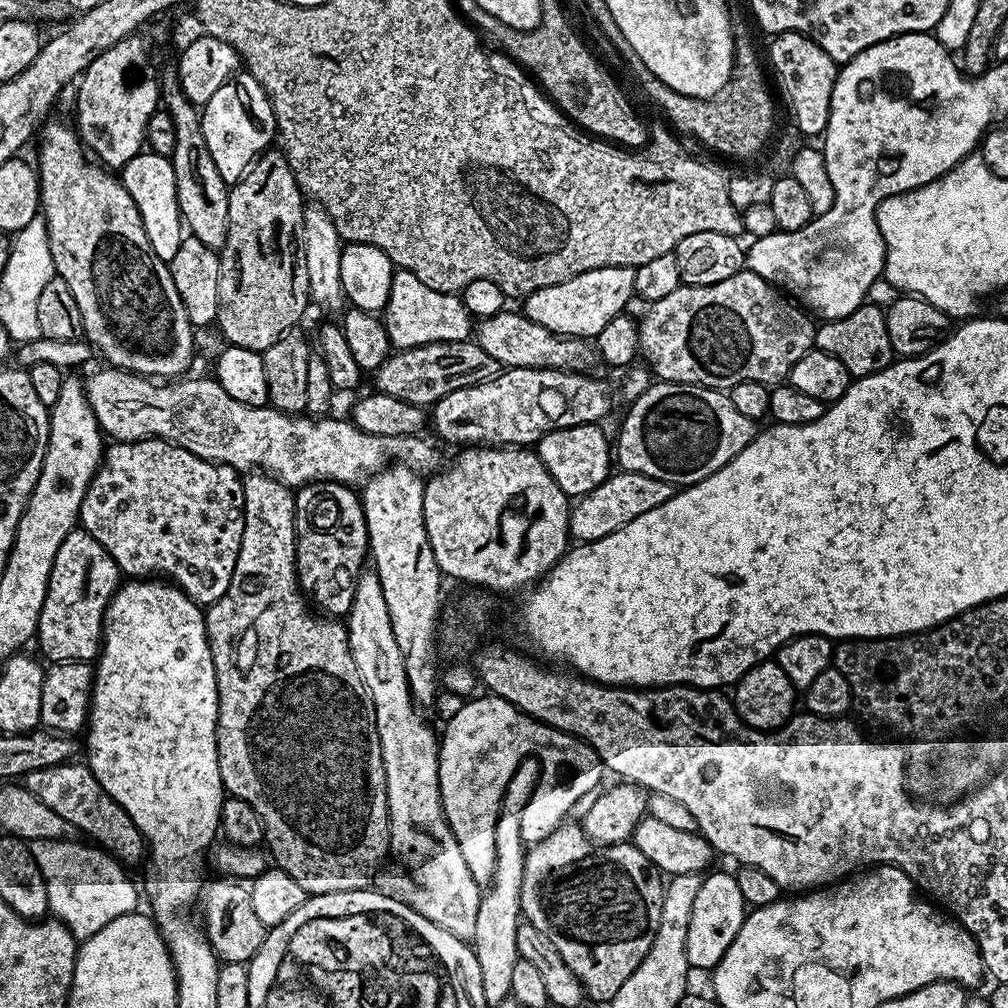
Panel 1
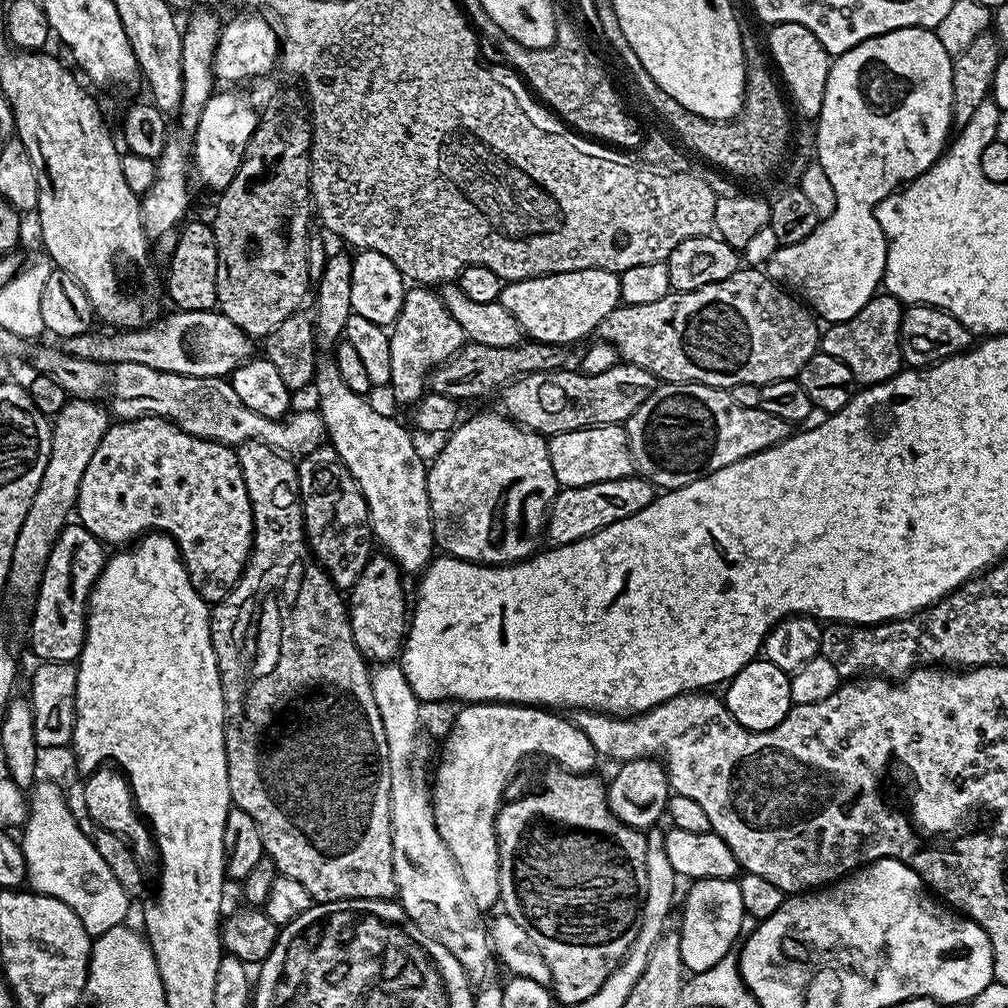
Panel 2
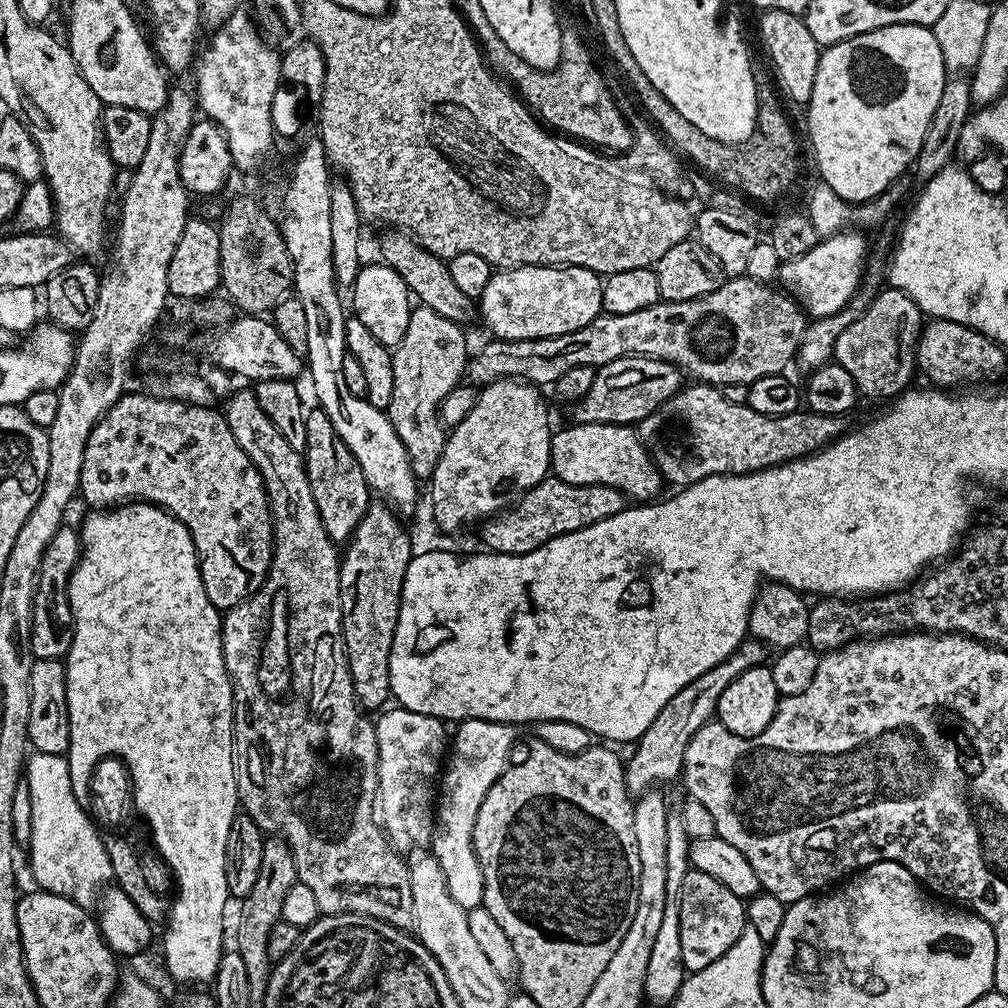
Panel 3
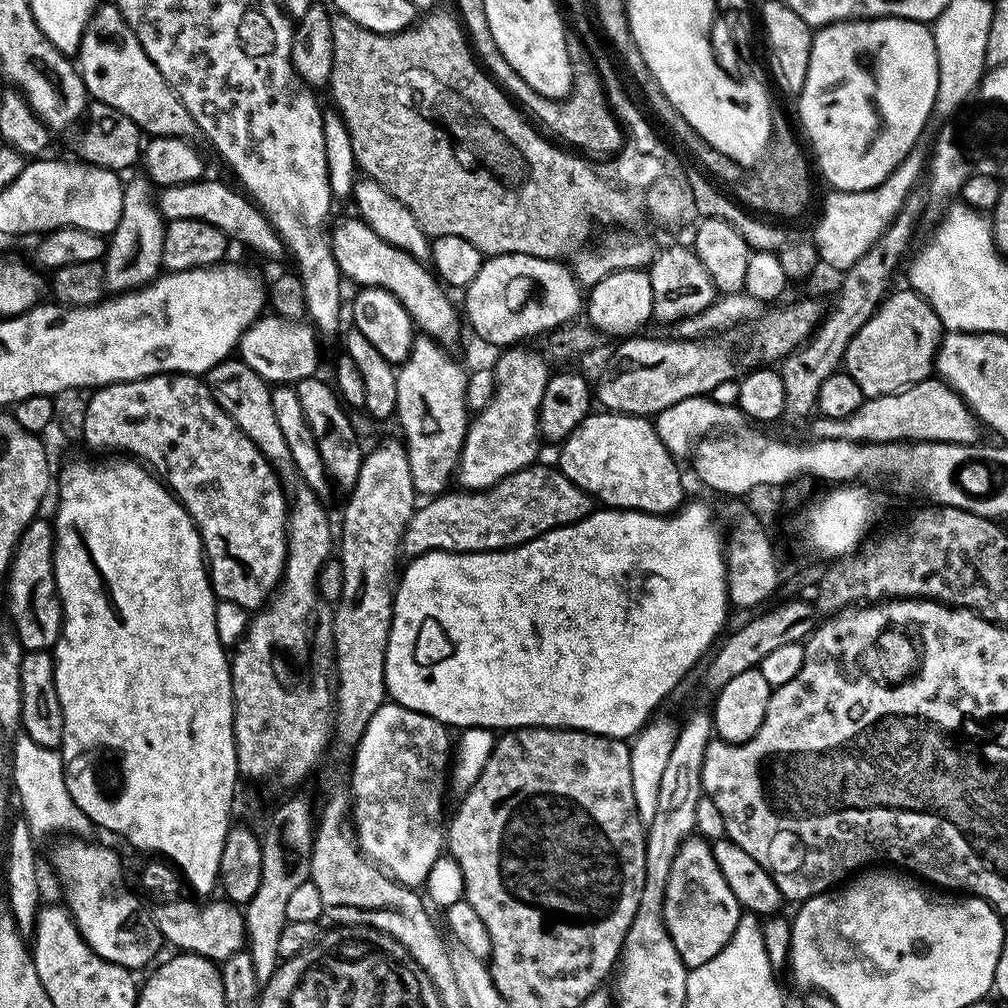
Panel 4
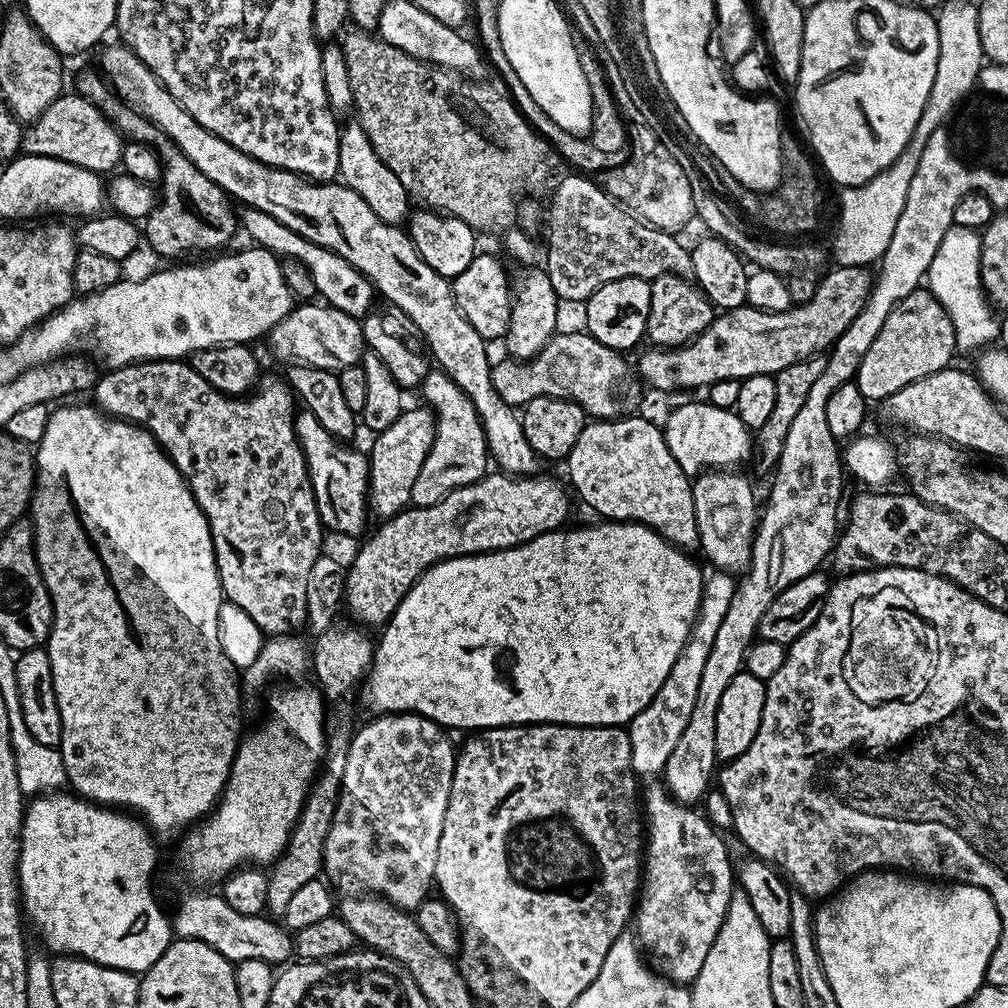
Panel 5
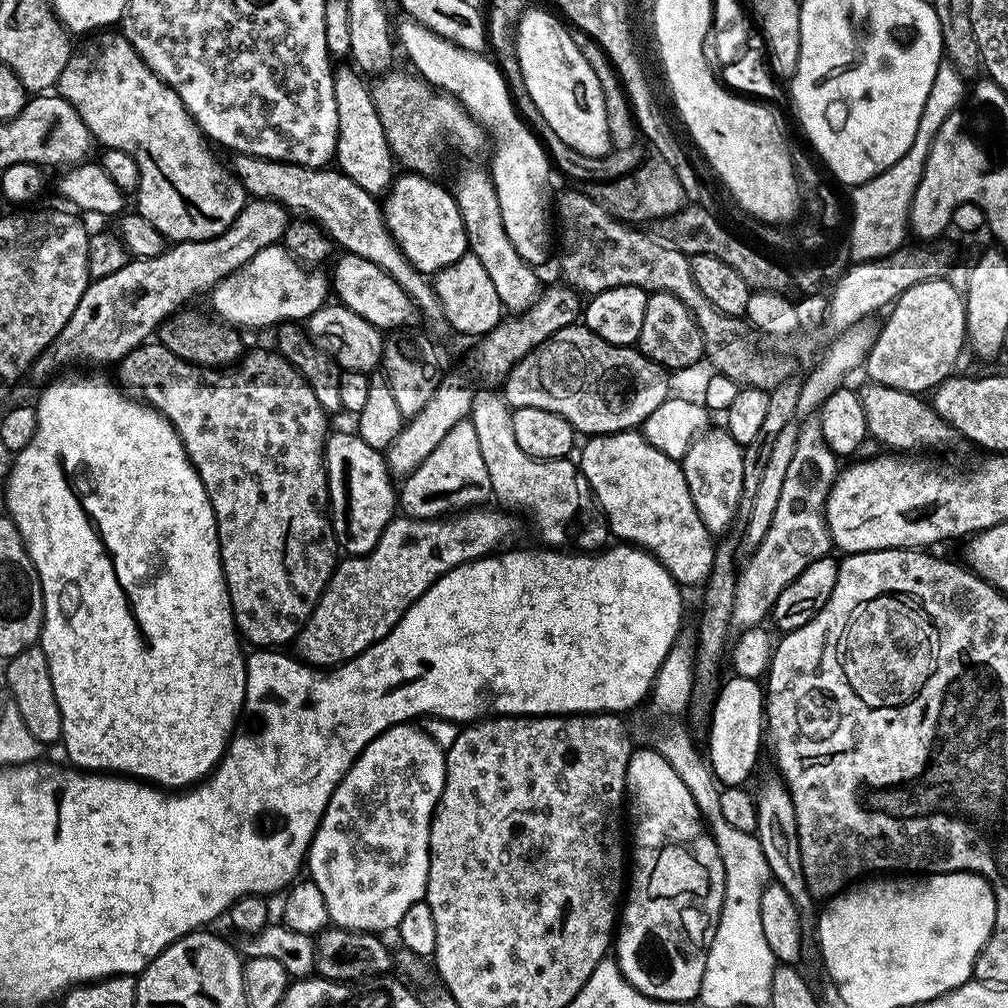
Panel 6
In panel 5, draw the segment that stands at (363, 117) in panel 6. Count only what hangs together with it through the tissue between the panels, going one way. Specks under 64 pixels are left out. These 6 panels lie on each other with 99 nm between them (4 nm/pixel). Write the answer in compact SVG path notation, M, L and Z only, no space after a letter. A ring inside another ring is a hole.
M345 123L340 134L339 179L354 190L354 194L358 194L358 198L362 198L362 202L366 202L366 206L370 206L370 210L382 218L382 222L403 225L410 216L410 197L406 186L402 186L402 182L394 178L394 170L390 170L390 166L386 166L386 162L374 154L374 146L370 146L370 138L366 138L366 130L362 130L360 123L351 123Z

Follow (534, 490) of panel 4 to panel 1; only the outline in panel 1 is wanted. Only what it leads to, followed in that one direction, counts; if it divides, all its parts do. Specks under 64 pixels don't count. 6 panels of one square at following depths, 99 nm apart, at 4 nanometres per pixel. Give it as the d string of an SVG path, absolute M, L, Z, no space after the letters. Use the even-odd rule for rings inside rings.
M613 471L598 487L579 497L571 505L568 517L568 530L571 539L576 542L587 542L606 538L606 534L614 534L614 530L622 530L634 518L654 510L654 506L662 506L674 494L674 485L662 482L662 478L650 478L646 474Z

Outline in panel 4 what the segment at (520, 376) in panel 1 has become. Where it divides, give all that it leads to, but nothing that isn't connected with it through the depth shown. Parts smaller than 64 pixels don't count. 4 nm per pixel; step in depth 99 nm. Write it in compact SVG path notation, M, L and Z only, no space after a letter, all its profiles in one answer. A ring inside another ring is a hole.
M636 334L631 338L624 338L619 341L620 344L616 348L616 357L612 360L612 365L605 370L600 376L600 381L595 381L594 384L594 396L598 401L601 409L609 412L622 412L626 416L643 416L645 418L655 417L656 413L666 410L670 406L674 406L678 402L682 402L686 398L694 398L695 396L709 395L714 386L718 386L718 382L726 382L727 380L737 379L738 373L736 373L736 352L728 344L723 344L723 339L720 338L701 338L699 340L682 340L679 338L671 338L672 340L654 340L650 336L644 336L645 334Z

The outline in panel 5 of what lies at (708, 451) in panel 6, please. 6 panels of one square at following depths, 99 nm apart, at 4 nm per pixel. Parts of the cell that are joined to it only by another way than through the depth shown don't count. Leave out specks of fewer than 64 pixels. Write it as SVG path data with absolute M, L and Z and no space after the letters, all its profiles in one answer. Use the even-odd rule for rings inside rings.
M705 470L692 480L694 498L694 518L698 526L698 548L713 565L713 569L729 574L740 574L752 560L752 539L756 537L758 527L758 504L752 484L736 470Z

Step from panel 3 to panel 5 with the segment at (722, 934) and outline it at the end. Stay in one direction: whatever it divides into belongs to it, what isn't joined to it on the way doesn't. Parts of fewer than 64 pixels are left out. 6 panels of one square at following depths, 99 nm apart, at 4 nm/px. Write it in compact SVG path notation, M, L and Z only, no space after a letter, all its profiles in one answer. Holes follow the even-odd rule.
M663 787L660 788L652 788L645 796L644 793L642 796L642 812L646 817L646 855L642 860L642 887L639 889L638 903L634 908L634 928L636 924L634 936L638 941L639 947L649 957L651 957L650 955L657 956L654 968L659 975L666 980L673 980L675 984L688 986L691 985L693 980L698 978L698 970L702 970L702 962L706 962L706 954L710 954L710 946L714 946L714 938L726 918L728 903L734 891L734 864L732 868L731 862L728 861L728 848L724 845L723 838L719 836L721 833L699 812L700 817L696 813L697 809L695 807L681 804L679 800L674 799Z

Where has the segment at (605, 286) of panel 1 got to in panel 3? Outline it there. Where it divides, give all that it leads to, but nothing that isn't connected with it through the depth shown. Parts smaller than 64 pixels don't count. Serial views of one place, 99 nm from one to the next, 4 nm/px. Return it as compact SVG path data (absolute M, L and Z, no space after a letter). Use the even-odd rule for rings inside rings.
M576 264L549 266L518 266L493 271L490 282L486 282L486 290L478 297L478 314L484 318L484 324L492 331L497 340L525 340L526 338L550 338L558 334L570 334L570 330L578 330L586 326L595 316L601 315L604 306L604 280L600 273L588 268L580 268Z

